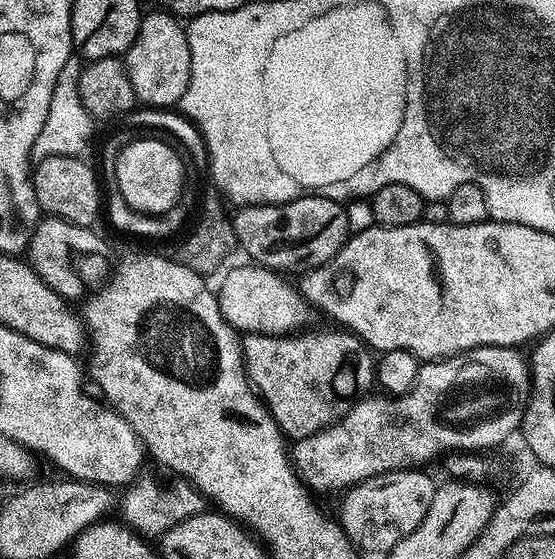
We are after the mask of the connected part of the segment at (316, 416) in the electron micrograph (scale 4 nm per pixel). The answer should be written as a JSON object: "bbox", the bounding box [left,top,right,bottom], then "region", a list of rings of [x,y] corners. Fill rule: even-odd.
{"bbox":[241,327,376,439],"region":[[[342,327],[293,335],[248,333],[241,338],[246,376],[278,429],[290,439],[329,429],[376,385],[376,357],[365,341]]]}

